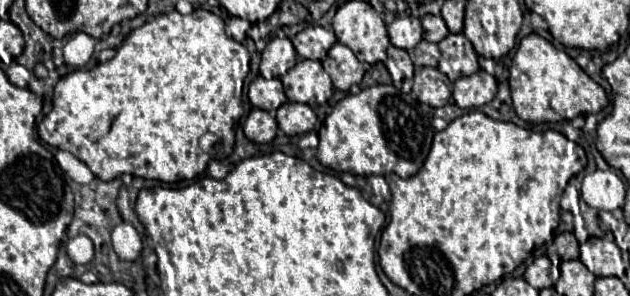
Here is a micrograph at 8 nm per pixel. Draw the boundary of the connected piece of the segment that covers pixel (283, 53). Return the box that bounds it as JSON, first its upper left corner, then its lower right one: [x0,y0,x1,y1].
[261,38,297,78]

